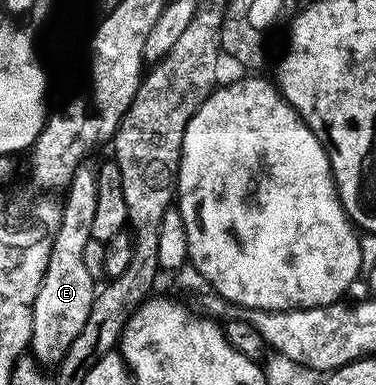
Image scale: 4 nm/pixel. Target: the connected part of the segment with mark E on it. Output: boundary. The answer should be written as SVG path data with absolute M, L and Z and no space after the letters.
M81 167L72 176L72 183L66 190L66 196L68 198L62 201L60 223L56 226L52 237L52 250L46 275L34 299L30 353L44 367L59 366L70 343L78 339L78 331L82 331L98 292L97 282L92 280L86 263L83 262L83 249L87 241L92 239L94 210L98 204L95 172L91 168L88 170L88 167Z

